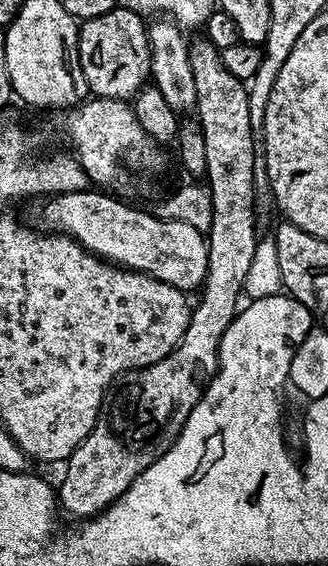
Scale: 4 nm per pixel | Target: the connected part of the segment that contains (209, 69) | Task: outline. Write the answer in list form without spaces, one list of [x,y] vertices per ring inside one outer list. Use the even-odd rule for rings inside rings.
[[[196,38],[196,42],[194,39],[190,43],[189,64],[193,64],[193,80],[197,83],[197,104],[194,113],[205,140],[205,185],[212,198],[212,226],[205,233],[209,268],[198,295],[199,307],[196,305],[192,309],[189,324],[179,343],[169,352],[169,356],[157,360],[157,364],[149,364],[144,370],[130,370],[120,374],[107,387],[99,415],[89,436],[81,440],[79,447],[67,459],[63,483],[58,483],[57,486],[58,505],[62,513],[64,510],[71,520],[94,518],[113,505],[126,492],[129,484],[133,484],[133,480],[137,480],[137,476],[141,476],[141,472],[145,472],[149,464],[157,461],[175,443],[185,420],[189,420],[189,412],[193,412],[193,408],[207,391],[212,376],[219,371],[221,340],[225,336],[225,328],[229,328],[240,309],[239,297],[244,297],[249,268],[253,268],[253,256],[260,239],[260,235],[255,234],[257,138],[249,120],[247,87],[243,80],[226,70],[220,50],[213,48],[213,44],[206,38]]]

